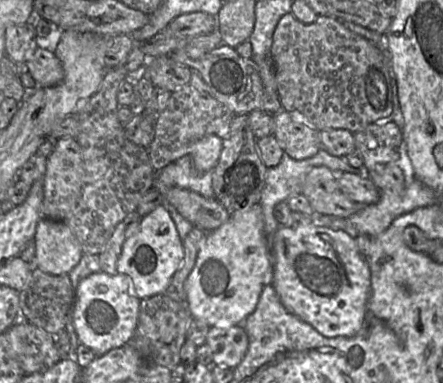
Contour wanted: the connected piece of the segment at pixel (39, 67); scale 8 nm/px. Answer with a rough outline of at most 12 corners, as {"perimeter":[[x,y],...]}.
{"perimeter":[[37,48],[25,63],[37,87],[62,82],[64,70],[54,52]]}

